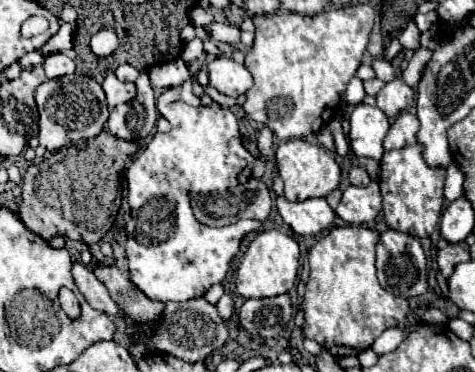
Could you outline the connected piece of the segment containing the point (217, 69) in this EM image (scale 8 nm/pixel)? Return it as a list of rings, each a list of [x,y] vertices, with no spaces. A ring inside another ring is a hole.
[[[230,57],[208,59],[210,87],[228,97],[238,97],[252,87],[252,75],[244,65],[238,65]]]

